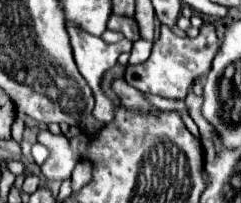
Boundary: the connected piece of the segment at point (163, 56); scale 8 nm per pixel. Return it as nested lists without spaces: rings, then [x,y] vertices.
[[[203,25],[195,39],[177,37],[171,33],[169,27],[161,27],[159,39],[153,43],[151,55],[141,65],[127,65],[125,81],[145,93],[155,93],[169,99],[185,99],[187,91],[191,89],[197,77],[203,77],[211,69],[213,57],[219,53],[219,37],[215,25]]]

